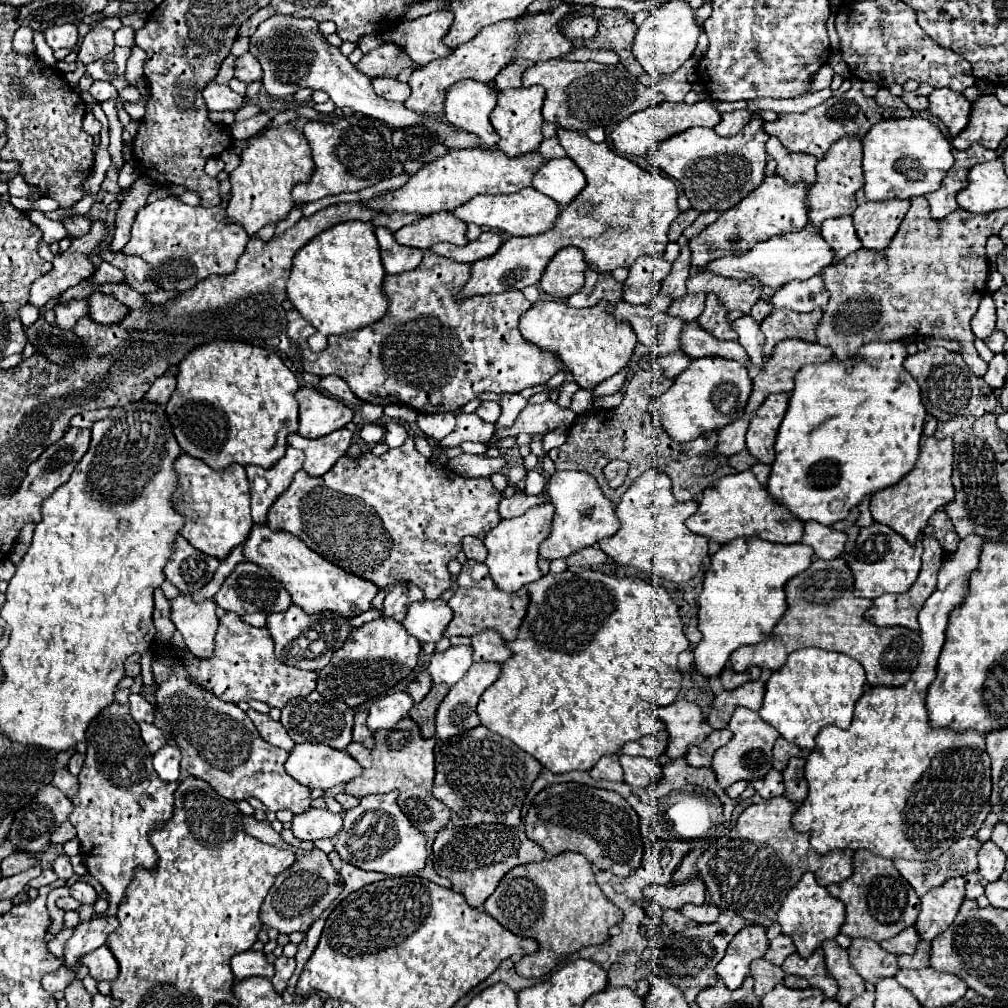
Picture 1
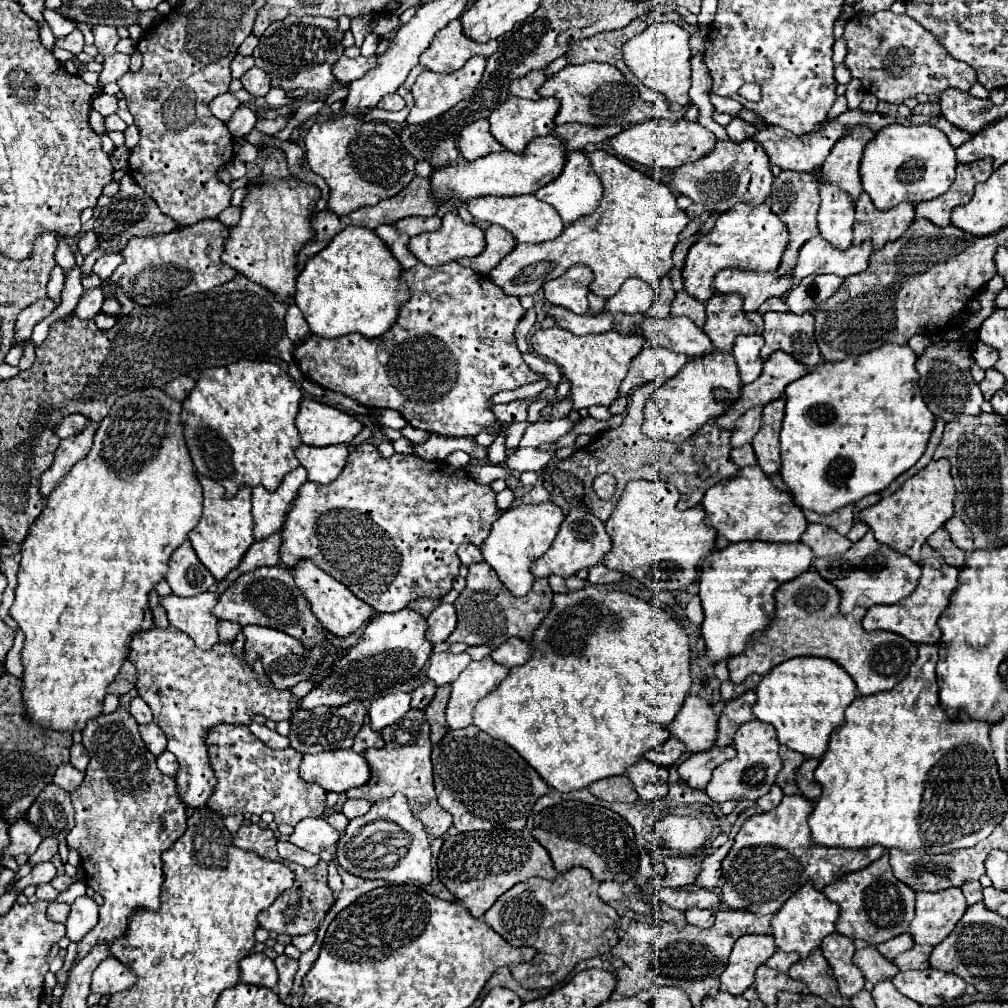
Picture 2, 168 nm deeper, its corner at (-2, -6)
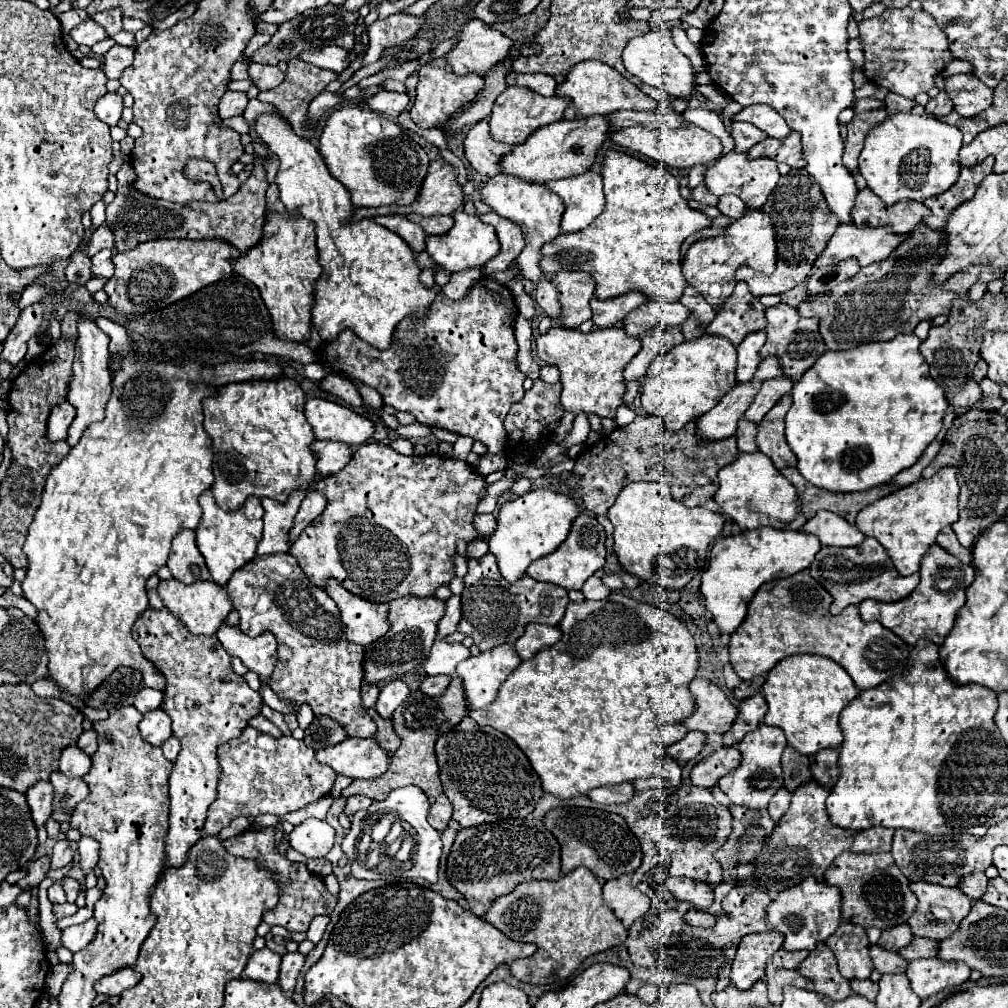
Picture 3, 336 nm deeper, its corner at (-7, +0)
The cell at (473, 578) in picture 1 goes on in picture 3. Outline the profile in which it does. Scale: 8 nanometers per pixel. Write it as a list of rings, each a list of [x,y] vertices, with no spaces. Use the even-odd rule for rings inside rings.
[[[486,553],[482,559],[468,559],[468,573],[464,577],[462,591],[462,621],[458,623],[458,631],[466,637],[474,639],[474,645],[480,651],[492,649],[502,643],[514,643],[522,637],[524,627],[528,623],[544,623],[558,625],[568,605],[568,591],[554,583],[536,581],[530,575],[518,579],[518,583],[506,583],[502,579],[496,559],[492,553]]]

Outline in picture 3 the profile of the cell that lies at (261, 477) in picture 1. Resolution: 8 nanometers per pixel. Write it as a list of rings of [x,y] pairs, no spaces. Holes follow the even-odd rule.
[[[294,489],[288,495],[286,503],[278,503],[274,499],[264,497],[264,533],[258,543],[258,555],[270,555],[278,551],[288,551],[288,531],[294,523],[298,507],[306,497],[306,489]]]

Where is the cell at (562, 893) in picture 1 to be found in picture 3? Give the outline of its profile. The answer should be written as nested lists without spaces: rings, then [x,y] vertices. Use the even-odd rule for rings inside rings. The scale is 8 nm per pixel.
[[[578,867],[558,881],[524,881],[492,903],[484,915],[488,923],[514,941],[536,943],[536,953],[510,965],[510,973],[530,985],[546,985],[570,977],[578,965],[600,951],[622,945],[628,937],[612,909],[604,905],[602,885],[586,867]]]

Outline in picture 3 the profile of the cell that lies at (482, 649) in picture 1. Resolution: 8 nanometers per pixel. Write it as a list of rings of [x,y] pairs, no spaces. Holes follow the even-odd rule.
[[[530,623],[526,625],[524,635],[514,643],[514,649],[518,653],[518,657],[522,661],[530,659],[534,653],[538,653],[542,647],[554,645],[560,639],[560,631],[558,627],[550,627],[550,625],[538,625],[538,623]]]

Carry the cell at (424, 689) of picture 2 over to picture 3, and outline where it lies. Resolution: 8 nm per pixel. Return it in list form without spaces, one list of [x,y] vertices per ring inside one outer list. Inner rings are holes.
[[[448,675],[426,677],[426,679],[422,681],[422,685],[420,685],[420,691],[426,693],[428,697],[440,697],[440,695],[446,691],[446,687],[448,687],[450,681],[452,681],[452,677],[448,677]]]

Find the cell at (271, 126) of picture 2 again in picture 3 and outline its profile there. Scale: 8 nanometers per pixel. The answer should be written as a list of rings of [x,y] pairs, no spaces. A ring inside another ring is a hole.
[[[290,59],[288,61],[288,71],[286,71],[286,79],[274,87],[272,91],[261,91],[257,96],[257,99],[265,103],[274,103],[278,115],[282,115],[282,119],[286,119],[286,123],[292,127],[292,131],[296,135],[304,135],[306,131],[306,137],[312,139],[314,137],[314,129],[308,125],[308,117],[306,117],[306,111],[308,111],[308,105],[310,101],[324,91],[324,87],[334,81],[338,75],[332,73],[332,71],[322,71],[320,67],[314,67],[310,63],[304,63],[302,59]]]

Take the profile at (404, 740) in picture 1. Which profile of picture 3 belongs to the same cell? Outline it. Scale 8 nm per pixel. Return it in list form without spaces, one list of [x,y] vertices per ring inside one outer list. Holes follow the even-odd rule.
[[[414,691],[414,695],[402,705],[398,707],[398,711],[394,711],[392,715],[392,723],[394,723],[394,731],[400,737],[400,747],[390,755],[390,767],[384,775],[380,775],[378,779],[372,781],[362,781],[362,783],[352,783],[348,789],[342,791],[342,797],[352,797],[352,795],[366,795],[374,801],[382,801],[388,797],[390,791],[402,787],[402,785],[418,785],[424,789],[424,793],[430,799],[430,815],[428,815],[428,823],[436,829],[436,831],[444,831],[448,827],[448,821],[452,819],[452,807],[450,801],[446,799],[446,795],[442,793],[442,783],[438,777],[438,765],[436,765],[436,755],[434,755],[434,743],[438,739],[438,727],[444,723],[444,715],[438,709],[436,699],[424,695],[422,691]]]

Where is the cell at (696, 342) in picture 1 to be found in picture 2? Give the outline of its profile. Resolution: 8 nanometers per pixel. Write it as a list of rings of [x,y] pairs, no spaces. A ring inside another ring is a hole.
[[[645,317],[641,329],[651,345],[685,353],[687,357],[701,357],[713,351],[709,337],[687,317]]]

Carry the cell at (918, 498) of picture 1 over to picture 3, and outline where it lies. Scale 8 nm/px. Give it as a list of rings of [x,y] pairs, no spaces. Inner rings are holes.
[[[948,465],[942,467],[934,477],[922,477],[916,483],[878,499],[870,507],[864,507],[858,513],[856,527],[864,535],[876,537],[882,543],[900,575],[912,575],[920,569],[922,555],[936,541],[940,529],[958,521],[958,493],[960,487],[956,481],[956,469]]]

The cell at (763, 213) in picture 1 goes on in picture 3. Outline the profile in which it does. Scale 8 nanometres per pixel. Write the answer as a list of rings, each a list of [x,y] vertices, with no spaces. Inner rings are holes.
[[[746,209],[744,217],[732,221],[722,231],[722,235],[698,239],[692,243],[684,255],[682,273],[686,281],[696,287],[712,307],[720,307],[722,301],[734,291],[734,273],[740,265],[750,265],[760,273],[774,273],[776,259],[776,229],[770,215],[762,209]]]

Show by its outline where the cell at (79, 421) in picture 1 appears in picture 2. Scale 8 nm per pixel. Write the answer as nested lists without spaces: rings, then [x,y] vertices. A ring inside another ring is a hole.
[[[69,415],[61,419],[61,425],[57,425],[57,437],[65,439],[71,435],[77,435],[87,425],[87,417],[83,415]]]

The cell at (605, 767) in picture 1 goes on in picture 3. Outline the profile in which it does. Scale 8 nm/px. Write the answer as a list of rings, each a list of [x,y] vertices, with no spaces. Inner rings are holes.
[[[618,783],[618,785],[604,785],[604,787],[596,787],[588,793],[588,797],[596,803],[626,803],[630,801],[634,795],[634,787],[632,783]]]

